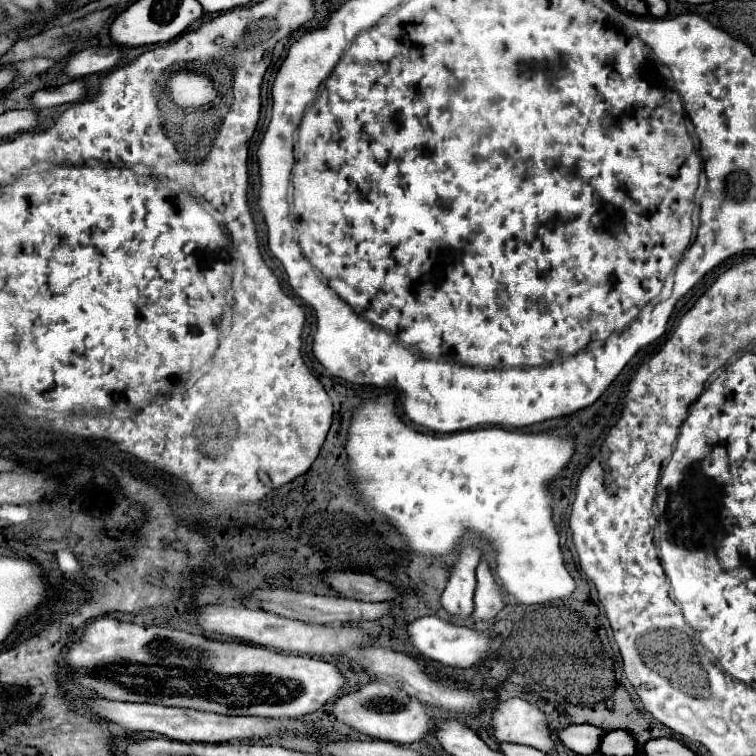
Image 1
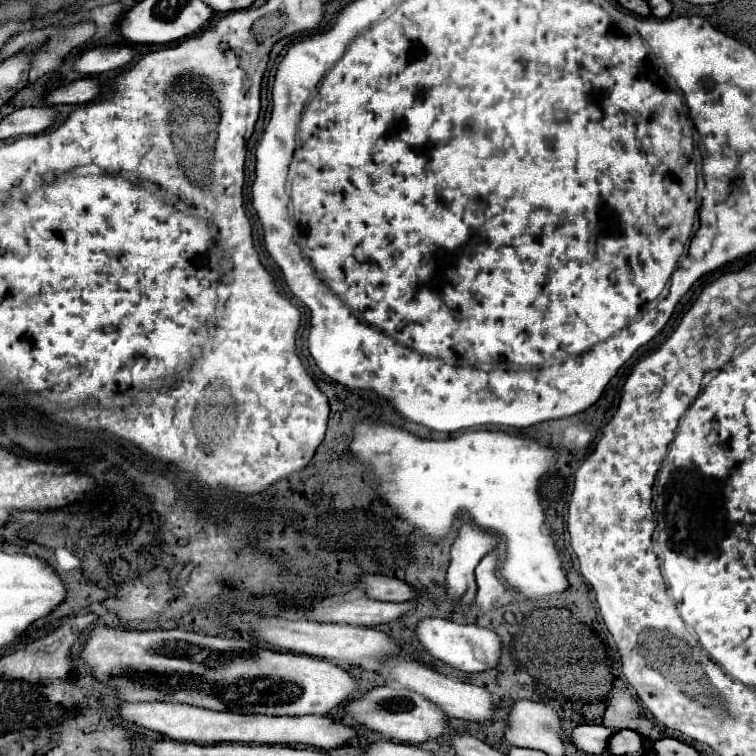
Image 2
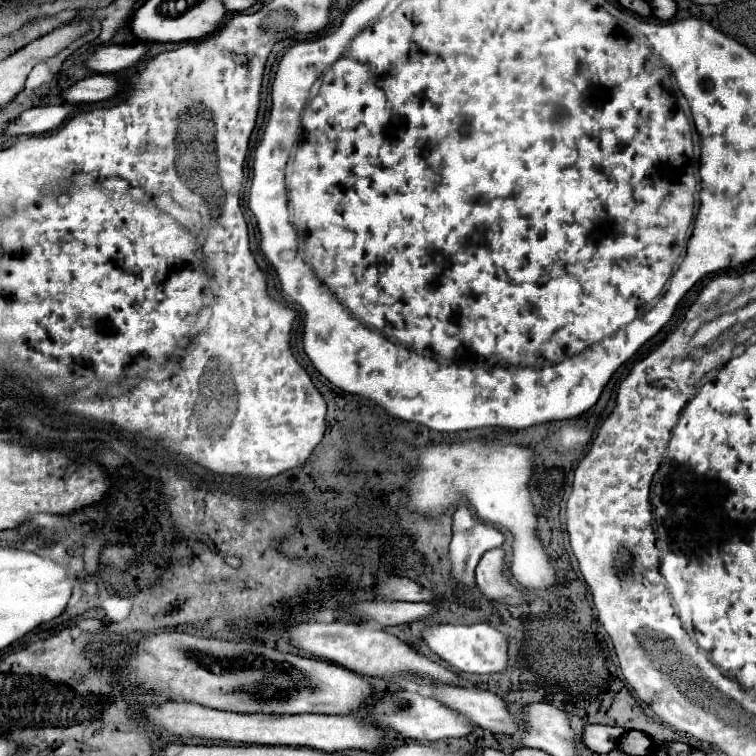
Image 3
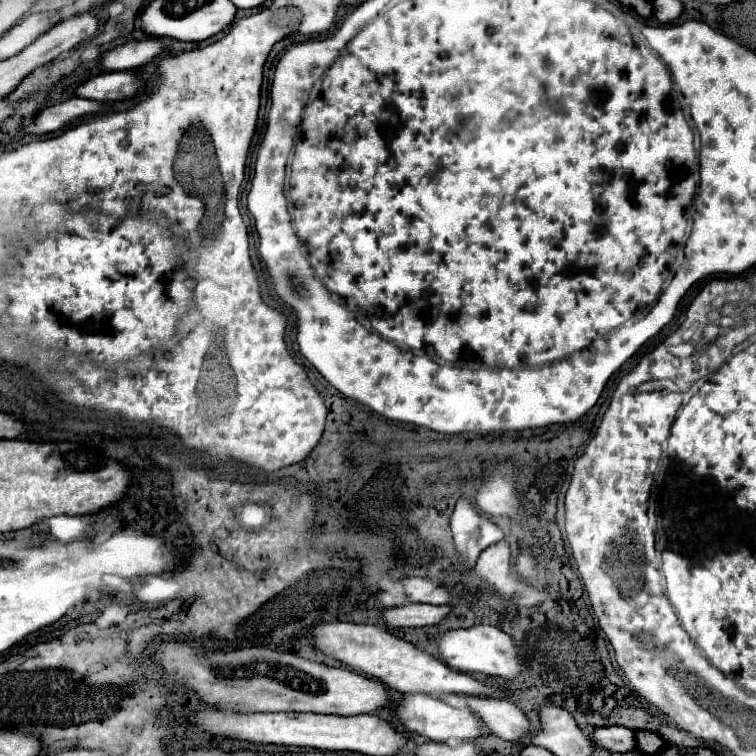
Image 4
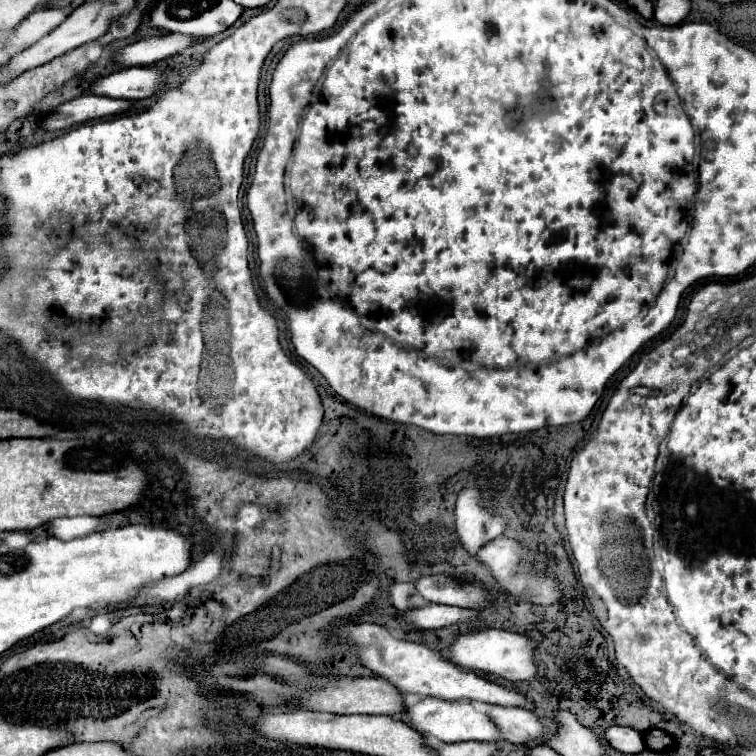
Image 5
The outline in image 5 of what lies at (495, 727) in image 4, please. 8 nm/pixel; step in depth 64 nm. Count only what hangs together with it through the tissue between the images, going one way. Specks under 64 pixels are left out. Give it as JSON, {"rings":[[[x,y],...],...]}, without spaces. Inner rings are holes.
{"rings":[[[484,704],[486,714],[498,726],[504,740],[512,744],[526,744],[528,740],[540,740],[544,736],[544,726],[534,716],[532,710],[516,706],[492,706]]]}

